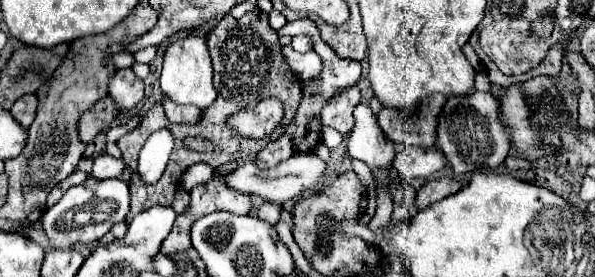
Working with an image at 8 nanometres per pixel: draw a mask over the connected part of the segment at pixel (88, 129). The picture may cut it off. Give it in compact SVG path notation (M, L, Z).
M107 95L103 99L99 99L93 107L93 111L87 111L83 117L81 117L81 123L79 123L79 137L83 143L93 143L93 139L99 135L99 133L105 133L119 117L117 113L117 105L115 101Z

